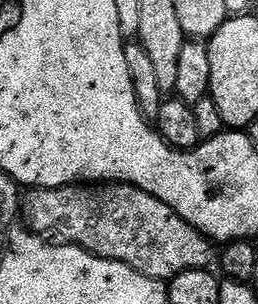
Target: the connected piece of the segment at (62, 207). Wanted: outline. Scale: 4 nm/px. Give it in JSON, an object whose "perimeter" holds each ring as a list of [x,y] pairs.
{"perimeter":[[[130,184],[30,188],[24,193],[19,216],[24,227],[40,240],[74,244],[92,256],[123,262],[147,278],[168,282],[187,270],[208,269],[215,260],[209,237],[179,218],[167,202],[159,202],[159,198]]]}

